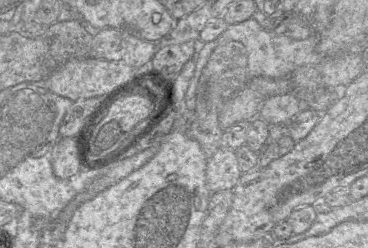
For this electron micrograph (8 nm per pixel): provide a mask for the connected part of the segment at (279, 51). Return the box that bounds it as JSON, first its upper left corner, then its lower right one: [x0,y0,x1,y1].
[174,18,323,133]

